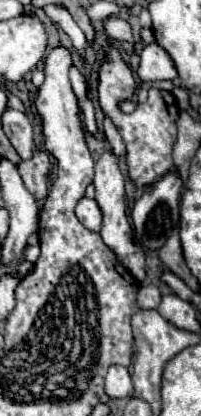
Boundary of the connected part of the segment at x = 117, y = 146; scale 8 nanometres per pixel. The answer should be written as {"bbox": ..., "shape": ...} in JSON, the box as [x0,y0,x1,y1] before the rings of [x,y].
{"bbox":[106,126,126,156],"shape":[[[106,126],[106,136],[108,136],[108,142],[110,142],[110,148],[112,148],[118,156],[124,156],[124,154],[126,154],[126,146],[124,146],[122,136],[120,136],[112,126]]]}

